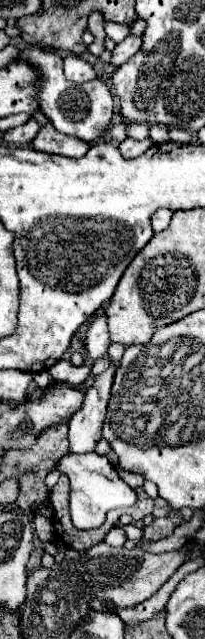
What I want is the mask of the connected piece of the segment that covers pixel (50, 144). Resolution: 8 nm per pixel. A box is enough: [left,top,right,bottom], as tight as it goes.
[32,123,88,157]

